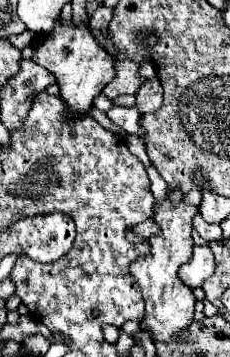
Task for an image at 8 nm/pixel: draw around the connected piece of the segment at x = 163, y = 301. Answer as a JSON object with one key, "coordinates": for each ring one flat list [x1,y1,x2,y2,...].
{"coordinates":[[162,199,160,203,156,203,154,221,160,227,160,233,148,239,150,255,138,257,130,267,130,273,134,273,134,279,138,281,142,289,142,297,146,301,146,313,144,313,142,325,154,341,158,339,170,341,178,331,186,329,194,317,196,299,192,295,192,289,186,287,178,277,180,265,188,263,192,257,192,247,194,247,192,219,194,215,198,215,198,207,184,203,184,201,172,203,170,199]]}

